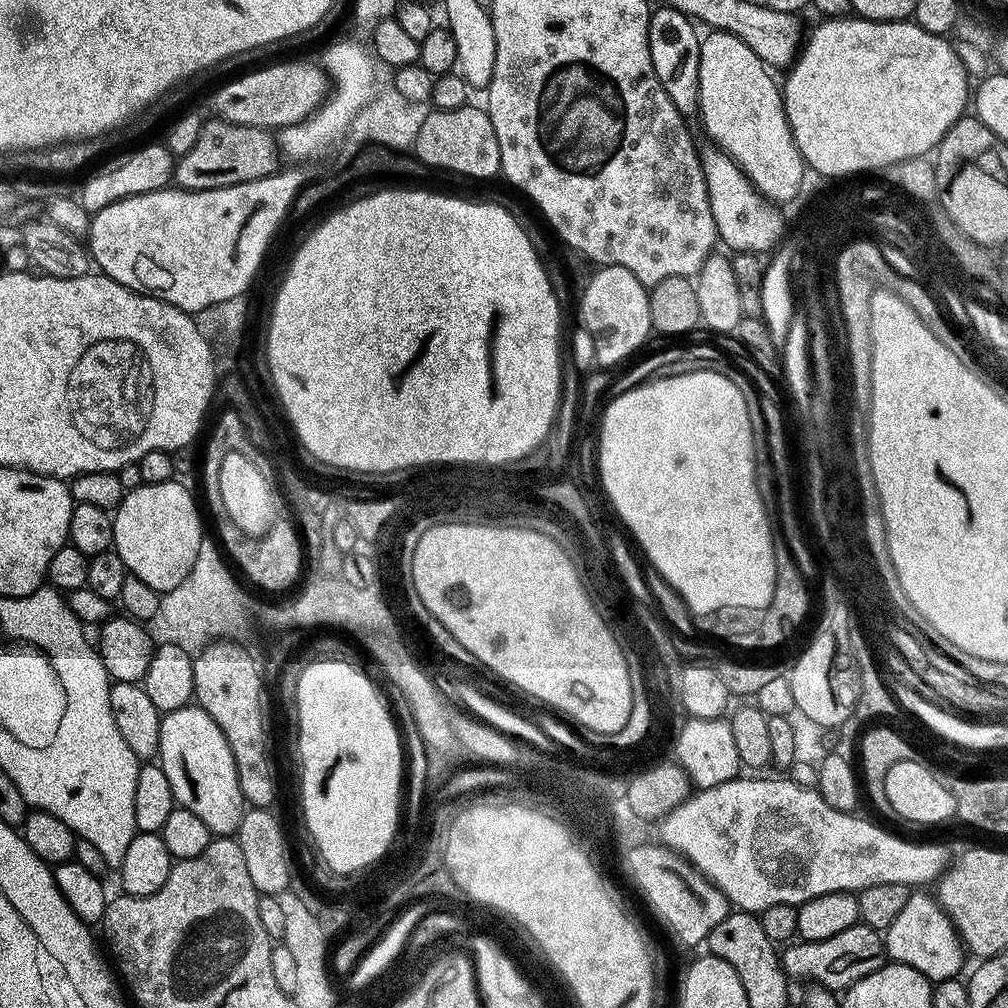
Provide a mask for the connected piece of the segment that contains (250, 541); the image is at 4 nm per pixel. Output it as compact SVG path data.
M205 476L202 478L204 486L204 500L208 503L208 512L216 519L216 532L223 551L232 555L231 563L241 568L248 575L252 584L265 588L268 592L284 592L300 576L300 567L306 561L306 552L302 547L302 536L297 525L284 518L277 519L269 532L264 536L248 536L226 514L222 506L222 494L218 490L218 476Z

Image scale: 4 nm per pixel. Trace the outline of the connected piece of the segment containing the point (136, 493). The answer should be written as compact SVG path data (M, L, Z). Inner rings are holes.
M176 483L141 484L133 492L125 492L124 501L116 509L112 522L114 551L120 555L131 575L142 578L146 586L161 594L172 590L186 578L198 557L199 544L202 541L200 512L196 509L196 500L182 485Z

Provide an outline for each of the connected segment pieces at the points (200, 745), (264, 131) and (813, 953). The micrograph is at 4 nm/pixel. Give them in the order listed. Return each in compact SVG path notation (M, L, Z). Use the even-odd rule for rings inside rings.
M198 706L163 713L160 722L160 769L170 778L170 790L177 805L191 810L206 822L213 837L232 836L246 811L244 795L238 786L234 754L214 718Z
M221 118L204 120L198 142L174 164L174 184L186 191L214 190L236 183L262 179L281 167L282 153L277 137L267 128L229 124Z
M857 922L842 930L842 934L834 934L834 938L789 943L783 949L782 963L785 976L793 981L815 982L835 994L840 994L854 981L861 980L866 973L877 967L885 956L882 932L871 928L868 924Z

